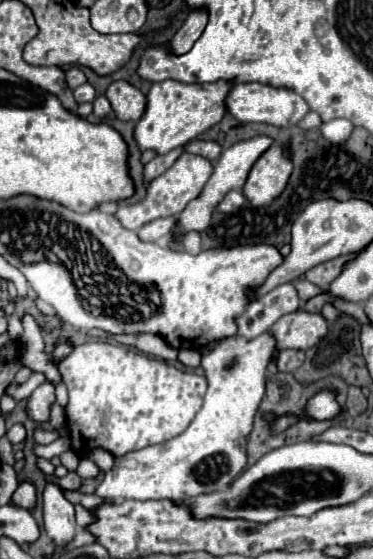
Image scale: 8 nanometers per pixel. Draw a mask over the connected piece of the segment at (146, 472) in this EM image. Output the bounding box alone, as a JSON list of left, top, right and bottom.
[95,333,275,501]

